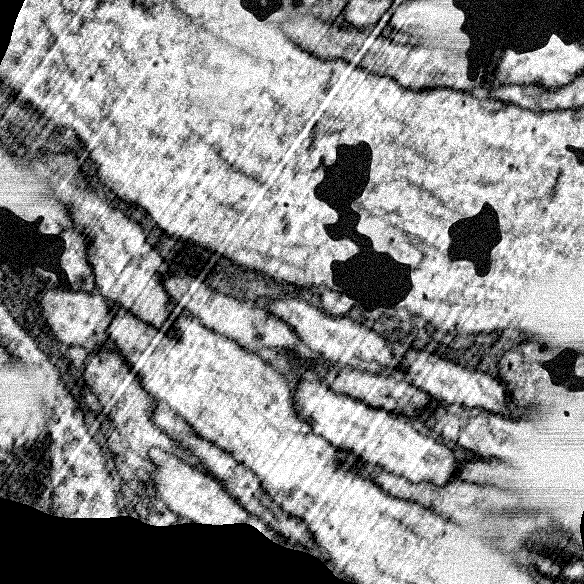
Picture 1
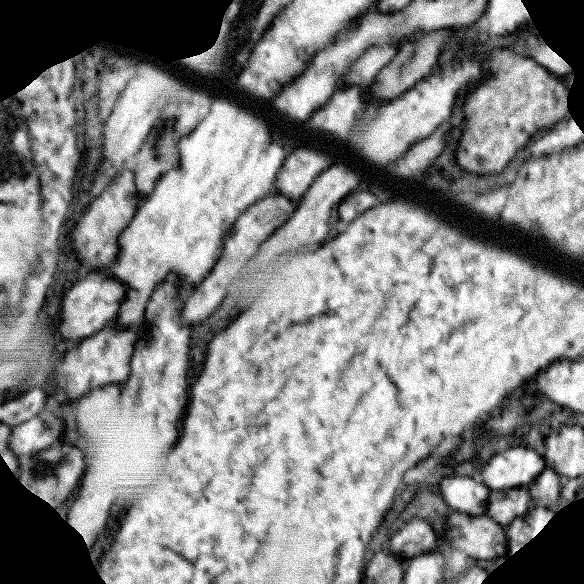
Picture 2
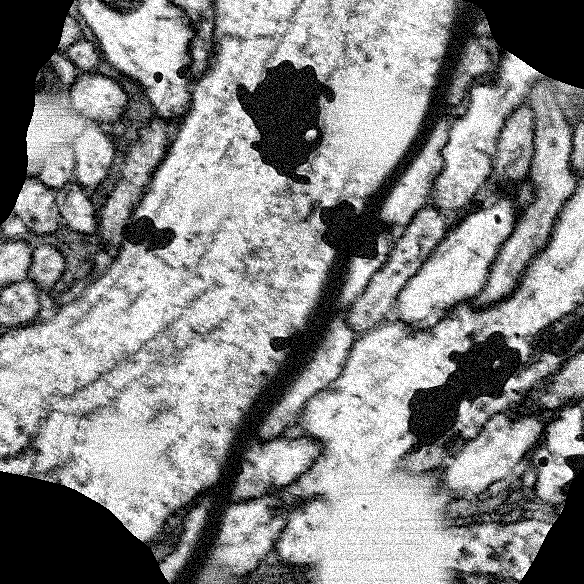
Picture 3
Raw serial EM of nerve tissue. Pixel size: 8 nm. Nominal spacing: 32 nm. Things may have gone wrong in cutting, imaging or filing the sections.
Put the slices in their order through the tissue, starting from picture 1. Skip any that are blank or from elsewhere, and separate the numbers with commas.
1, 3, 2

